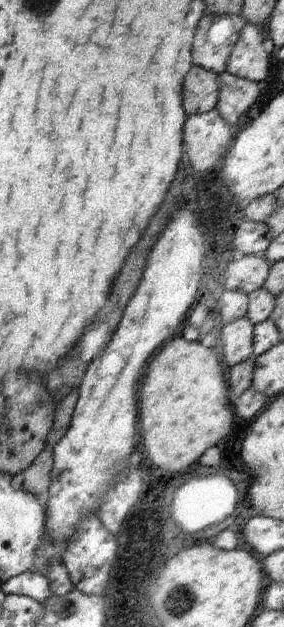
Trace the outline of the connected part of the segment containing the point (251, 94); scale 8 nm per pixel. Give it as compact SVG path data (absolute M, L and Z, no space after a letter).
M225 71L219 75L217 109L229 126L235 126L241 116L246 115L259 96L261 84Z

